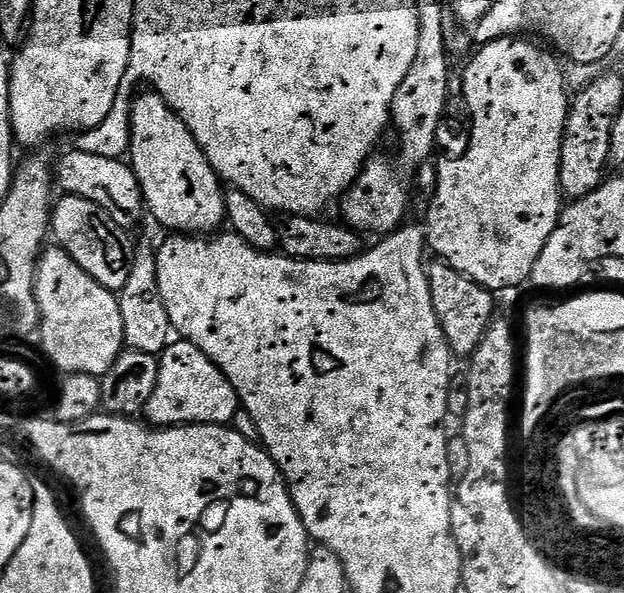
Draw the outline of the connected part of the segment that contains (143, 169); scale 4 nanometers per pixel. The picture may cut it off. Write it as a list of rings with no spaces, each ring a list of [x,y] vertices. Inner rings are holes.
[[[157,92],[135,95],[132,104],[130,129],[132,141],[130,143],[130,165],[138,176],[140,188],[144,191],[146,210],[153,218],[157,218],[169,231],[187,232],[196,236],[201,232],[216,232],[225,225],[228,209],[224,203],[226,193],[225,183],[216,169],[212,167],[204,150],[195,135],[192,134],[187,123],[169,105],[167,99]]]

